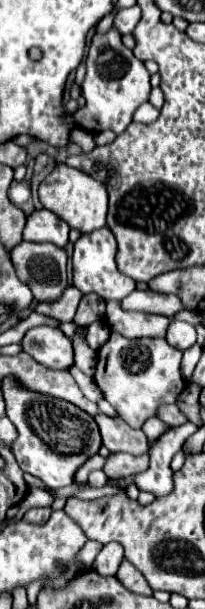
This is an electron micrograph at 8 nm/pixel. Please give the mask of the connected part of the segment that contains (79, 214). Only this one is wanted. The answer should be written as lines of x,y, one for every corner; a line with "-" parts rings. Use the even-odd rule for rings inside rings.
64,163
56,165
56,169
42,181
38,195
40,195
40,203
44,205
44,209
58,215
62,221
70,225
70,229
78,229
82,235
92,233
106,225
106,213
108,213
106,187
100,181
82,173
80,169
72,169

